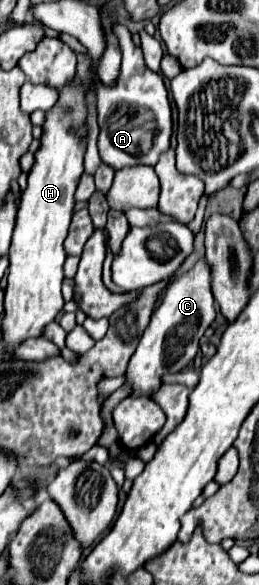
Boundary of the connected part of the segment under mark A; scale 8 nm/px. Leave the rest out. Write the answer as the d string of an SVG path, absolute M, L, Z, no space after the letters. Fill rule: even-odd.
M115 25L115 35L121 45L123 63L121 75L113 89L97 91L97 113L99 113L99 157L105 165L119 171L121 167L133 165L155 165L157 157L169 149L173 121L171 121L171 105L167 97L167 89L163 85L163 77L153 73L143 63L143 53L133 45L131 33L123 25ZM147 133L147 141L143 135Z

